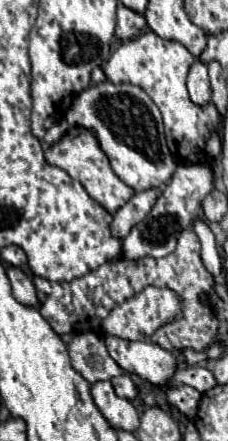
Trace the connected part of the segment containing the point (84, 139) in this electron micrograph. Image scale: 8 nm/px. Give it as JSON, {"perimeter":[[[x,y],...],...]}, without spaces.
{"perimeter":[[[71,128],[59,142],[55,142],[53,146],[49,146],[47,152],[45,152],[45,160],[47,160],[51,166],[57,166],[57,168],[65,170],[71,178],[79,180],[79,182],[85,186],[85,190],[87,190],[97,202],[101,202],[103,208],[109,210],[109,212],[117,212],[117,210],[119,210],[123,204],[127,204],[127,202],[131,200],[131,196],[133,196],[133,188],[127,186],[127,184],[123,184],[123,182],[119,180],[119,176],[111,170],[109,160],[107,160],[107,156],[103,154],[103,150],[99,148],[97,138],[95,138],[91,132],[83,130],[83,128]]]}

